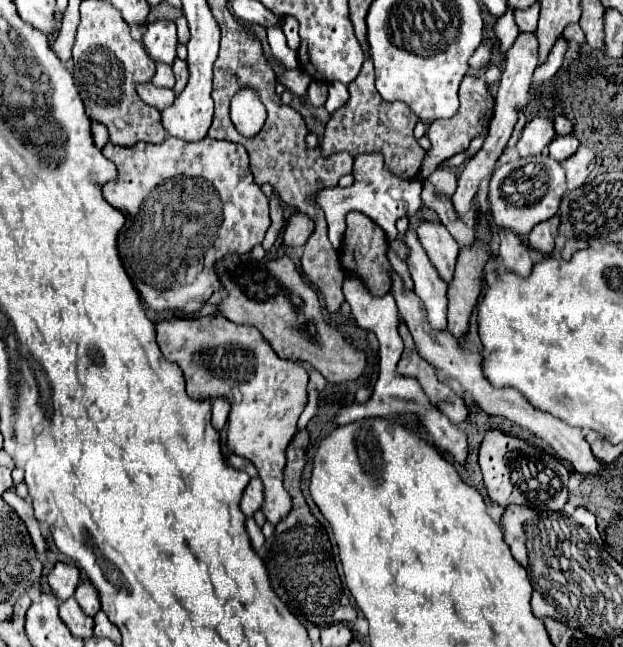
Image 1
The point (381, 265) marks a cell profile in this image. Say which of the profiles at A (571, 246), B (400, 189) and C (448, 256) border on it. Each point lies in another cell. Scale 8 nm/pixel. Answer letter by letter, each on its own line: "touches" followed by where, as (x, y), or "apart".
A: apart
B: touches (369, 218)
C: apart

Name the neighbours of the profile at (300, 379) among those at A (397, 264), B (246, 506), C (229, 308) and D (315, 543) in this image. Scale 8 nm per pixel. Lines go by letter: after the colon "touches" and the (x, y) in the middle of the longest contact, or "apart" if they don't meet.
A: apart
B: touches (262, 491)
C: touches (261, 338)
D: touches (282, 482)

